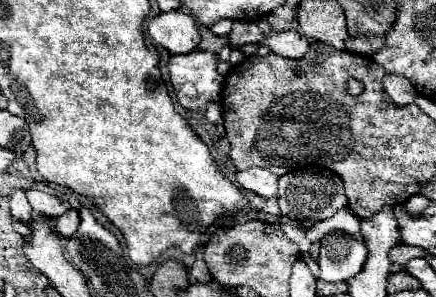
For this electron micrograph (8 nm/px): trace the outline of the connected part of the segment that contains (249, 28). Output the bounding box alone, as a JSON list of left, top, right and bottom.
[229,21,265,47]

